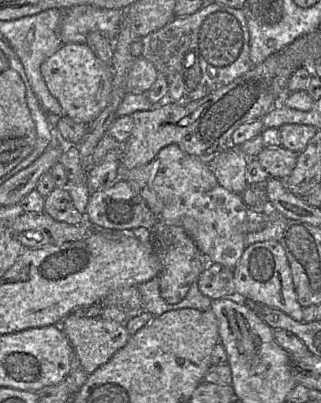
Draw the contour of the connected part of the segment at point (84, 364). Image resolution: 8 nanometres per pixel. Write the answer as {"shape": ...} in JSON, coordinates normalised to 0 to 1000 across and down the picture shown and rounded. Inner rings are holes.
{"shape":[[[215,779],[187,809],[227,861],[234,893],[274,931],[333,901],[368,868],[396,854],[405,836],[386,804],[315,787],[252,789]]]}

